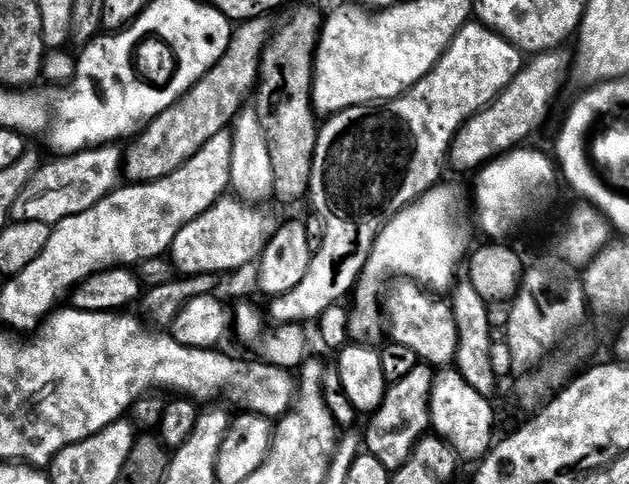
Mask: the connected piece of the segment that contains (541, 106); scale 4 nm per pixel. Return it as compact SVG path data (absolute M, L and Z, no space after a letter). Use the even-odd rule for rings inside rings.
M567 48L550 49L546 53L537 53L525 64L509 85L507 85L492 104L477 113L475 117L464 125L459 136L452 143L452 151L450 154L450 165L456 169L472 169L471 171L479 170L481 167L488 164L489 161L494 161L498 157L504 156L506 153L512 152L513 149L523 146L524 141L531 135L535 129L540 129L548 121L548 116L552 113L552 108L556 105L556 100L564 93L564 88L568 85L568 72L572 69L572 57L567 53Z

